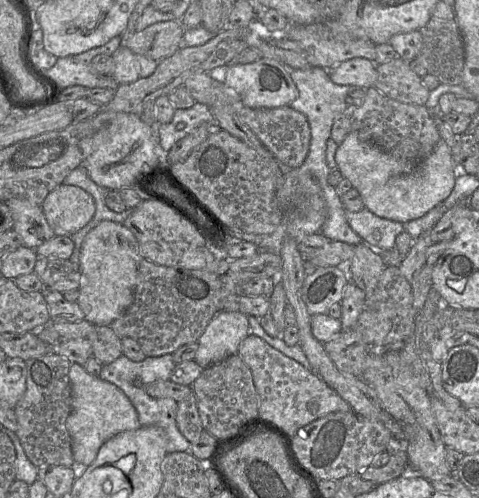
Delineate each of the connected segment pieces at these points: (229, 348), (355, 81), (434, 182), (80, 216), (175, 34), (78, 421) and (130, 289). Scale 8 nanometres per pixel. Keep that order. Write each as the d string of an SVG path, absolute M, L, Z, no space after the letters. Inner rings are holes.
M220 311L198 339L194 361L203 369L237 354L240 343L249 335L248 316Z
M352 58L326 69L331 81L337 85L372 87L376 77L376 65L366 58Z
M351 132L338 145L335 161L342 176L348 179L352 187L360 193L366 209L378 217L399 223L420 218L442 203L453 191L457 177L451 151L442 139L414 169L407 171L406 165L396 157L373 144L369 139L362 139L358 132Z
M62 183L41 204L55 235L72 236L87 225L95 214L92 196L78 186Z
M179 20L156 22L136 31L128 40L127 47L136 55L160 61L179 49L183 32Z
M76 363L70 366L69 379L72 404L66 427L71 438L73 458L75 462L89 466L107 440L120 432L137 429L141 424L135 407L116 385L89 374Z
M102 221L85 237L80 251L82 286L77 304L84 320L94 326L110 326L131 306L141 262L139 243L123 224Z

